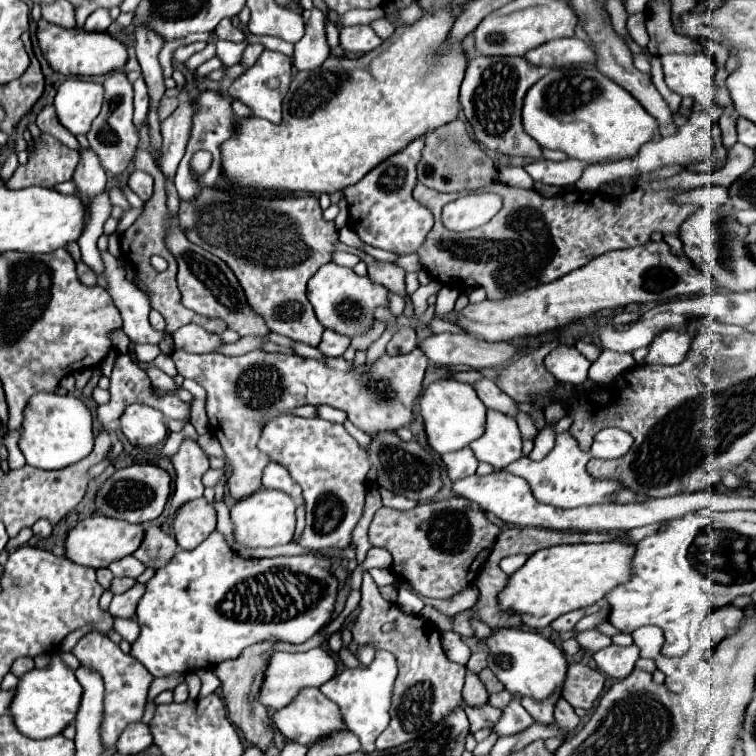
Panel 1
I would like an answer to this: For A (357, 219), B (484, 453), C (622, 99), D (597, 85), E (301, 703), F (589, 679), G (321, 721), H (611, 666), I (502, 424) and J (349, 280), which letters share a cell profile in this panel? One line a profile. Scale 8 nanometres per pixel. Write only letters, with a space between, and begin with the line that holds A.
A
B I
C D
E G
F
H
J

